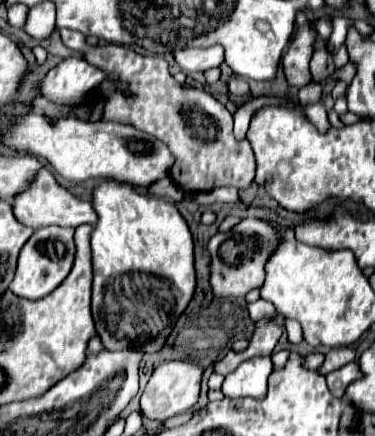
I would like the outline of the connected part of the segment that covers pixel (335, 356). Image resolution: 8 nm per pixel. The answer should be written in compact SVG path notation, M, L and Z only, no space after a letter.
M335 347L335 349L331 349L331 351L327 353L325 363L323 363L323 367L319 369L319 373L325 375L325 373L329 373L329 371L341 369L343 365L347 365L347 363L351 363L351 361L355 361L355 359L357 359L357 355L355 355L355 349L353 349L353 347Z

